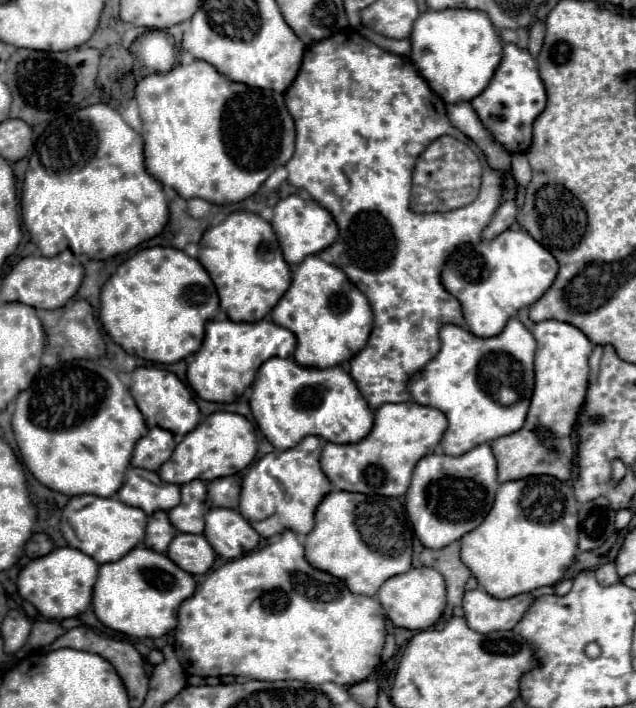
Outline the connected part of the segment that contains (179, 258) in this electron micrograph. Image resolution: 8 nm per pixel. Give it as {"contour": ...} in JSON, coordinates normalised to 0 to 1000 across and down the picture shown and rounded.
{"contour":[[[236,349],[223,352],[195,369],[186,383],[167,397],[157,414],[157,456],[164,468],[204,501],[220,501],[239,513],[277,513],[289,504],[311,496],[321,476],[324,451],[336,451],[343,445],[343,414],[330,391],[324,391],[324,380],[302,363],[296,363],[283,352],[270,349]]]}

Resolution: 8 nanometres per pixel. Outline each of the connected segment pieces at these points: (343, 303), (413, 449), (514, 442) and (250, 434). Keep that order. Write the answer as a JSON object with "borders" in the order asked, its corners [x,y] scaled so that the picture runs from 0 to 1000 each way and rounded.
{"borders":[[[[500,360],[481,363],[465,377],[456,408],[437,425],[437,431],[428,436],[425,445],[428,445],[431,456],[456,465],[465,473],[469,490],[462,496],[462,510],[475,518],[497,518],[497,521],[513,521],[513,518],[525,518],[525,516],[538,516],[538,513],[550,510],[575,487],[575,479],[579,479],[582,462],[585,462],[585,436],[582,436],[575,417],[569,417],[557,405],[557,400],[550,400],[550,394],[544,394],[538,380],[506,369]]],[[[638,566],[638,569],[607,569],[591,581],[591,592],[588,592],[588,603],[582,609],[582,614],[575,620],[569,620],[566,626],[553,626],[553,629],[528,629],[528,626],[513,626],[506,634],[506,645],[503,645],[503,657],[509,671],[519,677],[522,688],[531,694],[557,694],[557,696],[572,696],[572,699],[604,699],[604,702],[629,702],[638,696],[642,685],[645,685],[645,674],[648,674],[648,662],[651,657],[682,640],[686,629],[692,626],[698,609],[701,609],[701,589],[695,586],[695,581],[682,578],[682,575],[664,575],[651,566]]],[[[849,453],[836,473],[846,484],[840,507],[840,561],[818,609],[774,623],[774,640],[783,651],[783,679],[811,679],[836,671],[868,671],[881,679],[899,677],[899,603],[918,569],[925,549],[925,504],[931,484],[903,459],[877,453]]],[[[343,581],[327,586],[299,614],[292,614],[274,634],[270,645],[252,660],[248,671],[261,682],[289,685],[305,677],[336,679],[343,674],[368,671],[384,665],[403,645],[403,612],[399,600],[374,586],[358,581]]]]}

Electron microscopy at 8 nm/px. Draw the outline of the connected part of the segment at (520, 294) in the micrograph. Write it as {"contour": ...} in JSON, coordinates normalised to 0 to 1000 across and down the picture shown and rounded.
{"contour":[[[796,323],[774,340],[720,349],[698,371],[695,403],[726,431],[736,465],[752,476],[777,476],[818,436],[840,431],[871,400],[877,371],[830,326]]]}

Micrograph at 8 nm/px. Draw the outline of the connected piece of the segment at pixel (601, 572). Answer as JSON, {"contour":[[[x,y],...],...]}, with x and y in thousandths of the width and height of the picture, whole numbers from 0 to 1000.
{"contour":[[[950,795],[950,798],[943,798],[943,801],[937,804],[937,818],[940,818],[940,823],[947,823],[947,826],[962,826],[962,823],[969,823],[969,821],[972,821],[972,809],[969,809],[965,795]]]}

